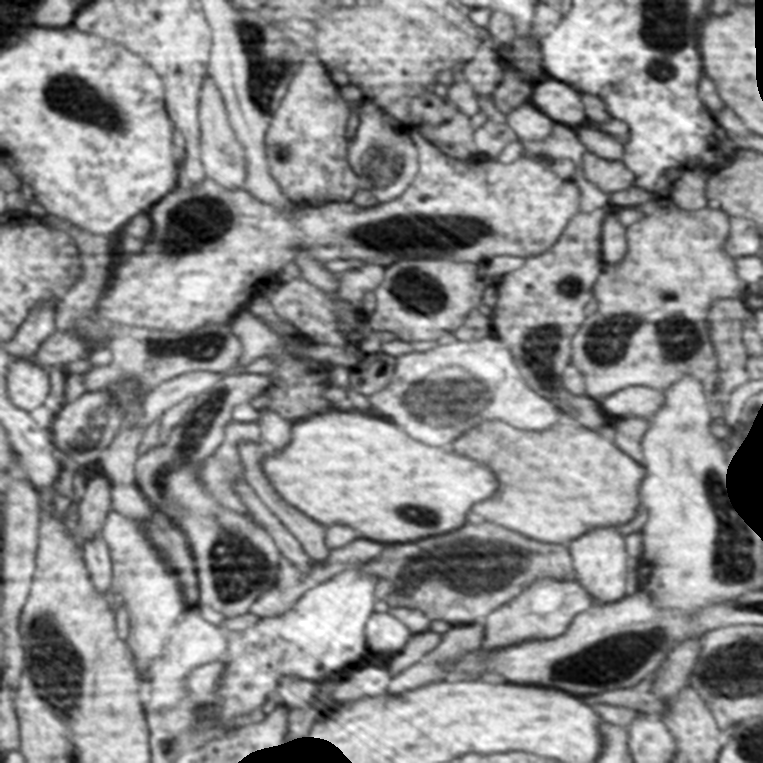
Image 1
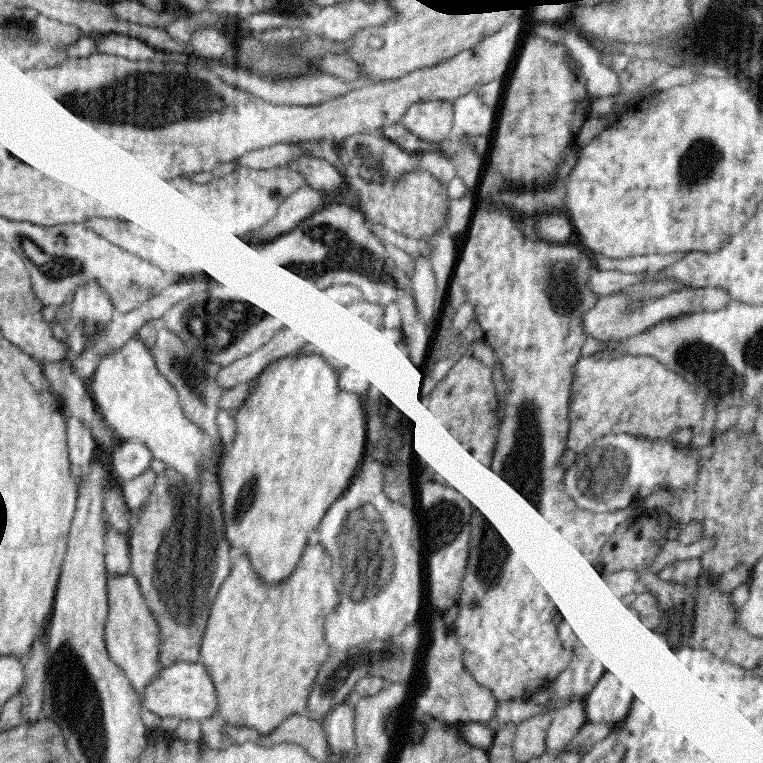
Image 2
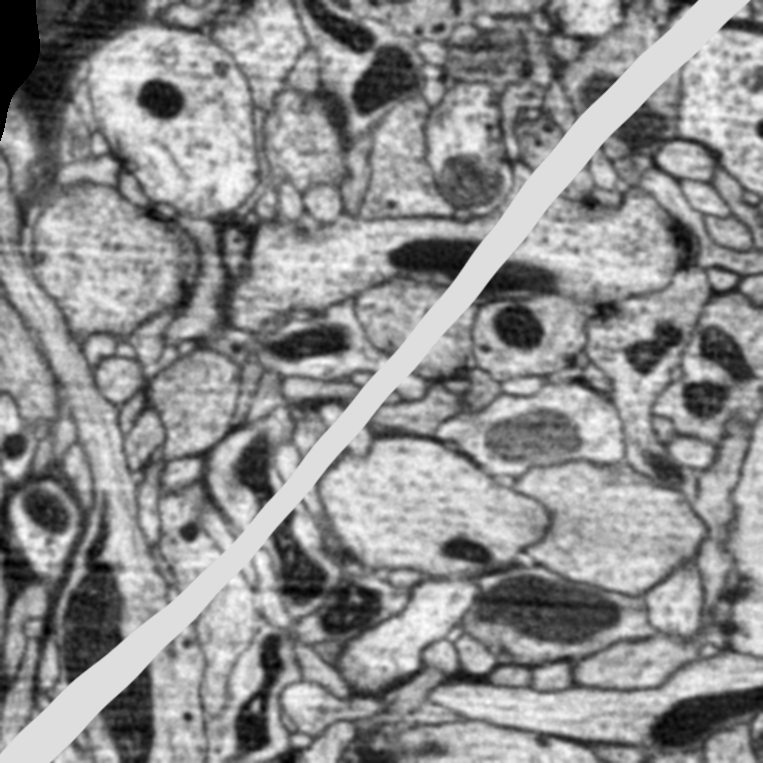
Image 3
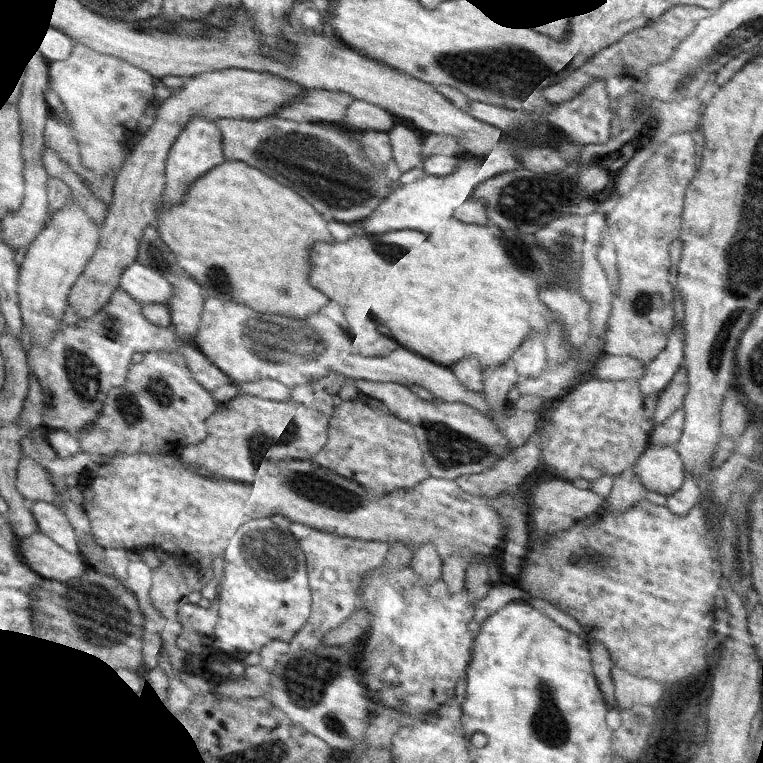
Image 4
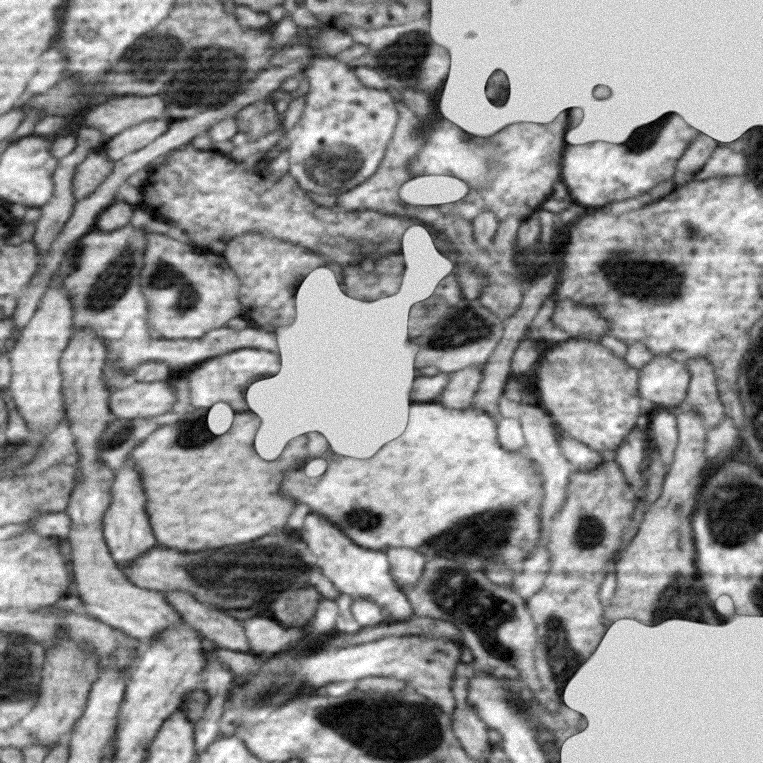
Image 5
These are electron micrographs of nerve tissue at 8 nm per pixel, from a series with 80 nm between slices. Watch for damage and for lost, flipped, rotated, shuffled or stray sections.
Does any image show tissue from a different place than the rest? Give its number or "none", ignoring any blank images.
none

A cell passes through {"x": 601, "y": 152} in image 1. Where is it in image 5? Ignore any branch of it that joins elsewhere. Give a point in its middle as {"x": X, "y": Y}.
{"x": 142, "y": 135}

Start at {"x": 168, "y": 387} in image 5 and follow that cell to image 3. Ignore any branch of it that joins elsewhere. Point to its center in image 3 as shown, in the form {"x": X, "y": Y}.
{"x": 693, "y": 452}

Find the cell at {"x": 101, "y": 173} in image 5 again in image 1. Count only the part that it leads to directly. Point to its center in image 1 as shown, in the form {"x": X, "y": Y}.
{"x": 608, "y": 175}

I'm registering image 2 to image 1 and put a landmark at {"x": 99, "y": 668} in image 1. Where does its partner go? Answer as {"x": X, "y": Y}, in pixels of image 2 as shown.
{"x": 147, "y": 144}

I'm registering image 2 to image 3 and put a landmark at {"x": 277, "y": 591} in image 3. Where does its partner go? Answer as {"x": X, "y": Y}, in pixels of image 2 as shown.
{"x": 206, "y": 296}

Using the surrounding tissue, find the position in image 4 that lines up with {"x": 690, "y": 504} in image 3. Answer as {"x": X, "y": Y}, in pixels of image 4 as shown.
{"x": 153, "y": 227}

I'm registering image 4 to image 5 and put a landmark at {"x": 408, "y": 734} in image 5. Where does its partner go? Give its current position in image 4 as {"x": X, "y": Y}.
{"x": 524, "y": 74}

